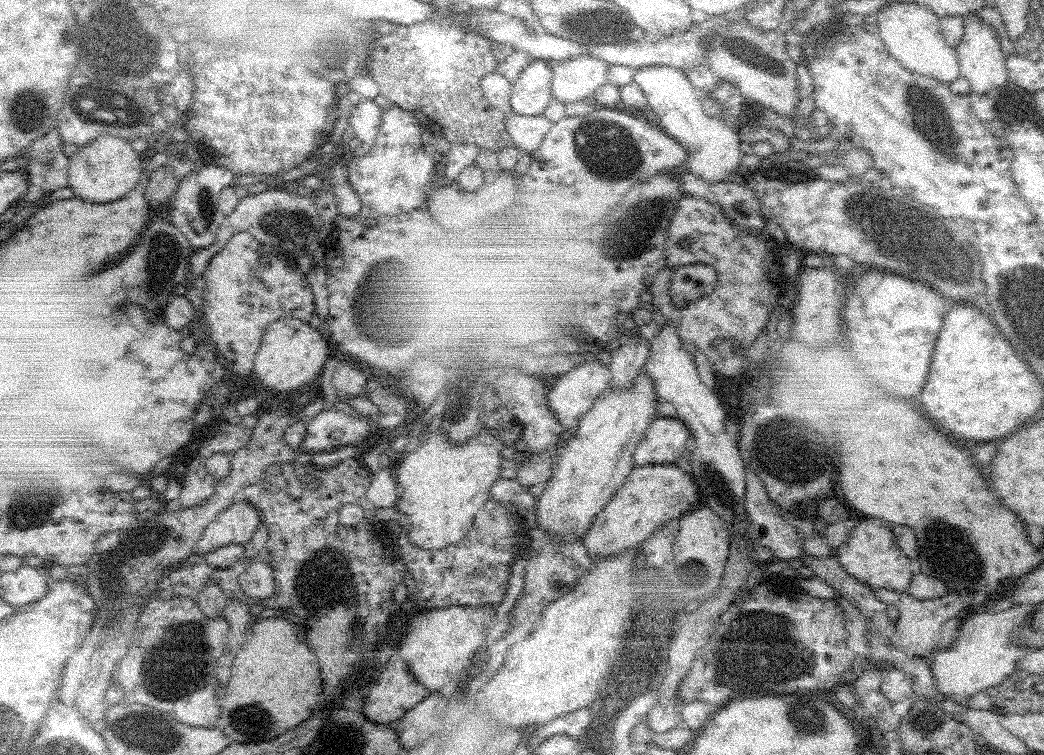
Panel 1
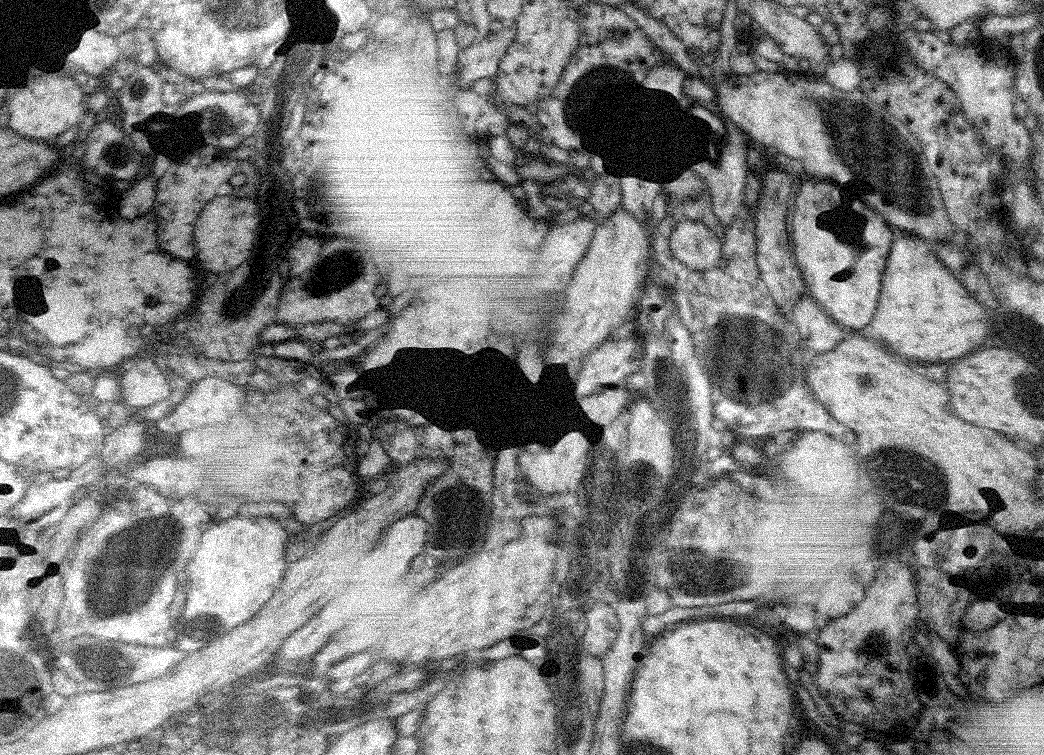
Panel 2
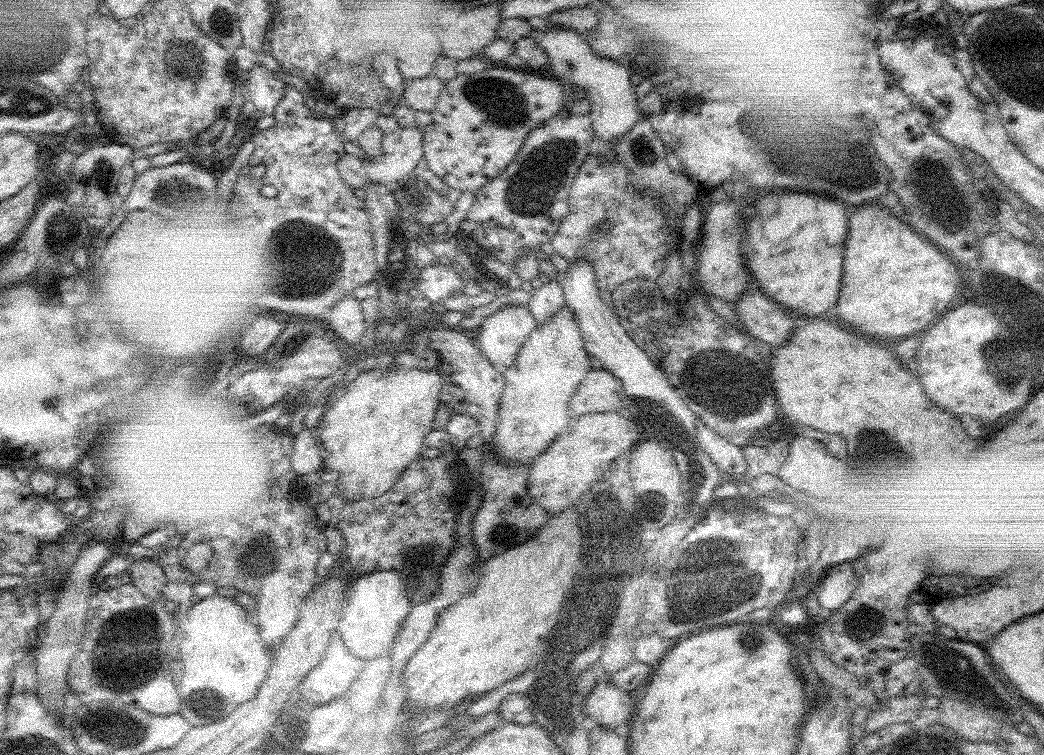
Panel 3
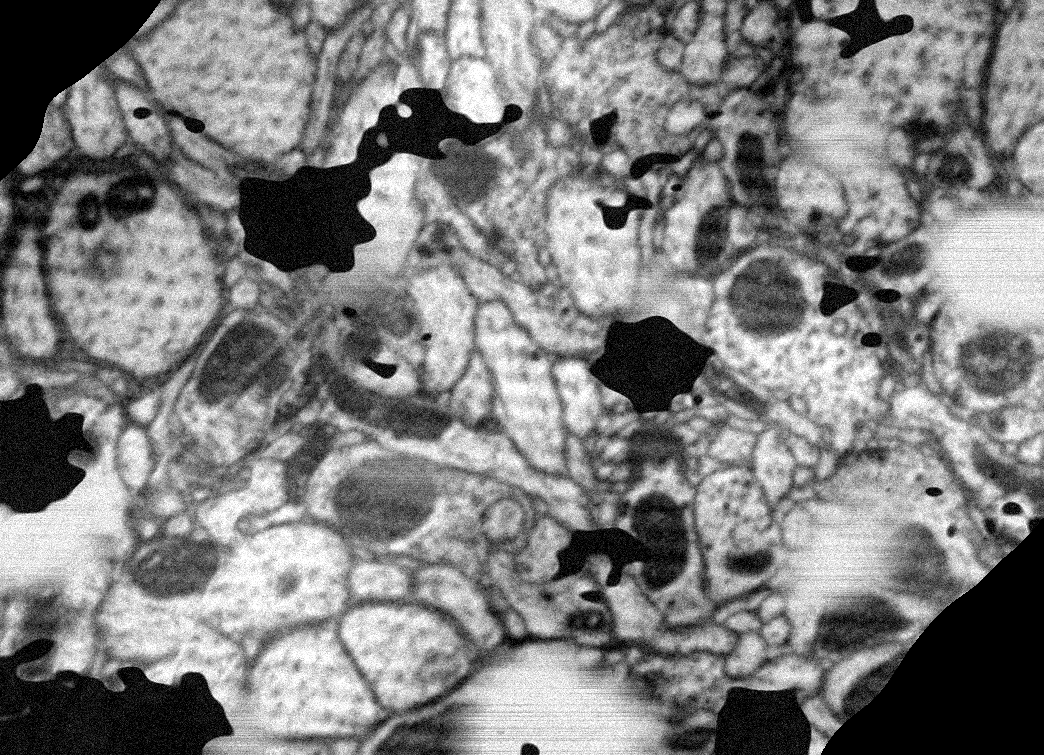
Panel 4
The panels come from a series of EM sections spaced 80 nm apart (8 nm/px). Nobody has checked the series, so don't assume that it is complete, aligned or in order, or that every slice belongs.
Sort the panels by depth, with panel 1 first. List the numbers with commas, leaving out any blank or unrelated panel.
1, 3, 4, 2

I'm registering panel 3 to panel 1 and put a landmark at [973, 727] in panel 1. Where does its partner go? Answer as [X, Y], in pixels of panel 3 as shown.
[907, 621]

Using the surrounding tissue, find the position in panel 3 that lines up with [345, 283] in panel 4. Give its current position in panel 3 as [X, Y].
[611, 563]

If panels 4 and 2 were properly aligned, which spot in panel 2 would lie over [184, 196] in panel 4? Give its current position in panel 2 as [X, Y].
[619, 712]

